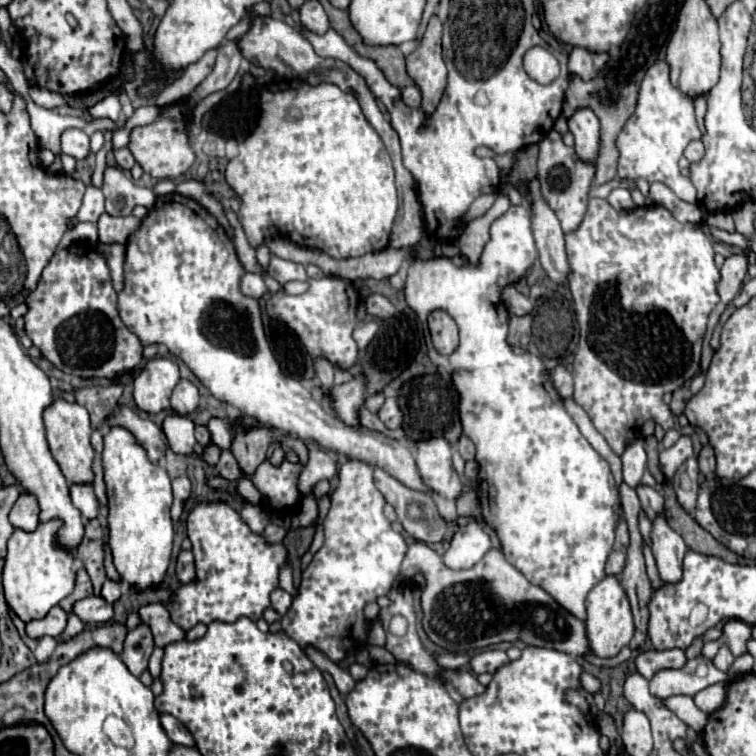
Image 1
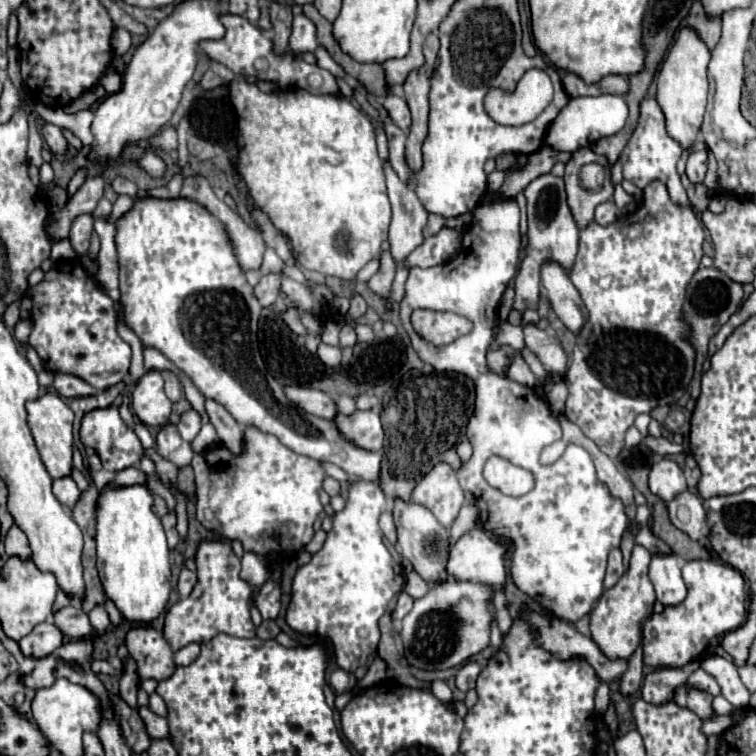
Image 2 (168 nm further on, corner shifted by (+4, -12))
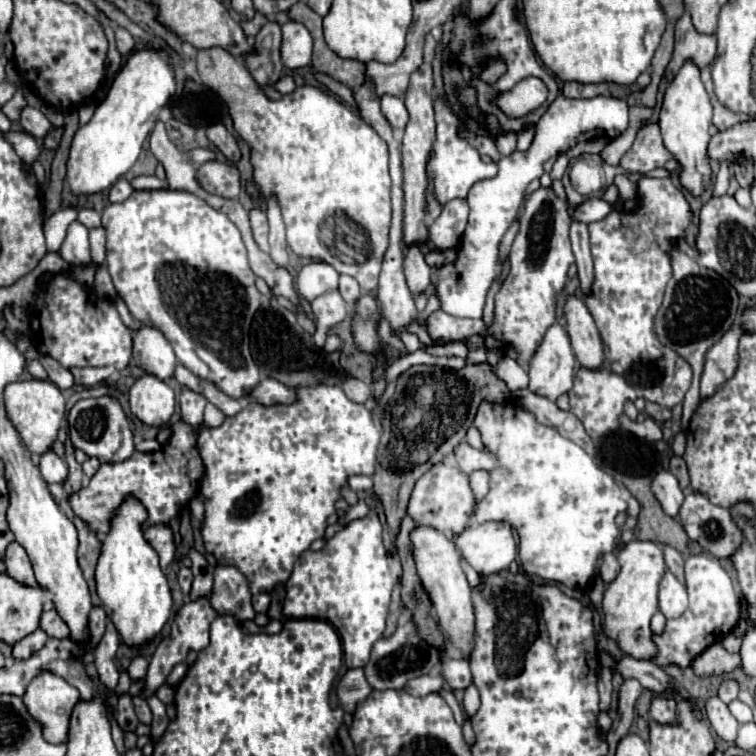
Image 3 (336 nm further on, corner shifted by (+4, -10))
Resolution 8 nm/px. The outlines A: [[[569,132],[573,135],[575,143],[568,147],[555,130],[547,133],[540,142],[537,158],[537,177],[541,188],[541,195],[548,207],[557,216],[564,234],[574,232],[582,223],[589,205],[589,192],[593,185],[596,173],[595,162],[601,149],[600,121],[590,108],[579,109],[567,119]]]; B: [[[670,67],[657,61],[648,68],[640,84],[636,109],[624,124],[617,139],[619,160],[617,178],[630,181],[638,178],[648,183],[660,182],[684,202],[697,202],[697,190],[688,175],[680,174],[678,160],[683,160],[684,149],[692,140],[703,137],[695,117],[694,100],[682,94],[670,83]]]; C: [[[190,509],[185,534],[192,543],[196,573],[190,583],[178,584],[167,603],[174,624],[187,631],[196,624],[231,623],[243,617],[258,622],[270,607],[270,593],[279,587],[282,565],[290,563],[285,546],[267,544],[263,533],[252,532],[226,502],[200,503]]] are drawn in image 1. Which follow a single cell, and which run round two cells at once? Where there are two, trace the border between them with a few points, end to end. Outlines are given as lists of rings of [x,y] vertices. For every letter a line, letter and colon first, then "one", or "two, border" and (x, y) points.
A: two, border (573, 147), (575, 155), (581, 161), (594, 165)
B: one
C: one

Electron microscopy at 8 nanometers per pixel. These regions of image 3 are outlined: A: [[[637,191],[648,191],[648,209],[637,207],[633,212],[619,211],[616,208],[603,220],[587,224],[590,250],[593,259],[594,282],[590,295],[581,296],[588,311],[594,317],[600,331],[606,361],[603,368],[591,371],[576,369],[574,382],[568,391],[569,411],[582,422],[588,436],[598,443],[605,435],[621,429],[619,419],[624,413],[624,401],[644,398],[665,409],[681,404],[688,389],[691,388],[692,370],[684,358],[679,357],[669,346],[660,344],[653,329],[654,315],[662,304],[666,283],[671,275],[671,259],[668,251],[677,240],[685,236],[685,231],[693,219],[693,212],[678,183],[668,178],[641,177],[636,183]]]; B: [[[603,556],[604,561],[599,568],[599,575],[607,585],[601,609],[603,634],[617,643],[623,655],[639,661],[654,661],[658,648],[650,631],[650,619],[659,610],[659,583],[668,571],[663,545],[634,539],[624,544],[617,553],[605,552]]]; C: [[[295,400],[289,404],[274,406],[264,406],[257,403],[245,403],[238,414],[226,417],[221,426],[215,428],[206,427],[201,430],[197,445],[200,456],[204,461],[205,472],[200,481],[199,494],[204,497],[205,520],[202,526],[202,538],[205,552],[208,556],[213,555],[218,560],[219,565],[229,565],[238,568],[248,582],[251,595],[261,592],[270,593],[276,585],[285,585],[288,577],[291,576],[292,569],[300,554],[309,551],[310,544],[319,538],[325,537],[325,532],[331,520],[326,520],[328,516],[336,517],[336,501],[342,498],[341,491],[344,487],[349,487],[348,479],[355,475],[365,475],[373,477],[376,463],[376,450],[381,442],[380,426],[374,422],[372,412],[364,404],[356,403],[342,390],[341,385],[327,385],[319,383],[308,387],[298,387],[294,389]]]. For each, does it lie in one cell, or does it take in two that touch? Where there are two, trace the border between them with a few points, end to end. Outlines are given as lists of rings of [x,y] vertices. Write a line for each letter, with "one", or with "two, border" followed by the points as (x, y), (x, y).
A: one
B: two, border (617, 553), (616, 559), (619, 569), (615, 577), (606, 584)
C: one

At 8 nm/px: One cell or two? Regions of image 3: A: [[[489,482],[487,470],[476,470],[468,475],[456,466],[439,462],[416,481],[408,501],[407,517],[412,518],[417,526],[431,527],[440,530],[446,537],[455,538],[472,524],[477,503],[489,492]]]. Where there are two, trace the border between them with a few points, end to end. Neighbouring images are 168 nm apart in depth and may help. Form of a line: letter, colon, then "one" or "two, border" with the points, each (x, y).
A: two, border (469, 475), (468, 481), (473, 496), (478, 501)

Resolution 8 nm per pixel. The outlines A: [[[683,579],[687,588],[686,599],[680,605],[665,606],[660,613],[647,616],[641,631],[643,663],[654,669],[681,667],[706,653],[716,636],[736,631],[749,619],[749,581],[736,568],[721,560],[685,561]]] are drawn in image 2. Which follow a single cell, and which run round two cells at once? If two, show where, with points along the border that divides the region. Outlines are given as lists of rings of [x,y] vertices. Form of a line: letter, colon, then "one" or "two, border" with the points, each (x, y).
A: one

